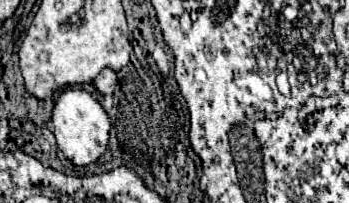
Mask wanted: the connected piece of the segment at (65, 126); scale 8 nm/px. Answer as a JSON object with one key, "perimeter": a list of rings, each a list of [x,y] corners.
{"perimeter":[[[81,87],[63,89],[59,99],[55,101],[51,125],[53,125],[53,135],[57,139],[57,147],[63,151],[63,155],[73,165],[89,165],[89,163],[97,161],[107,149],[109,127],[111,127],[109,117],[105,113],[105,109],[101,107],[101,103],[89,91],[85,91]]]}

